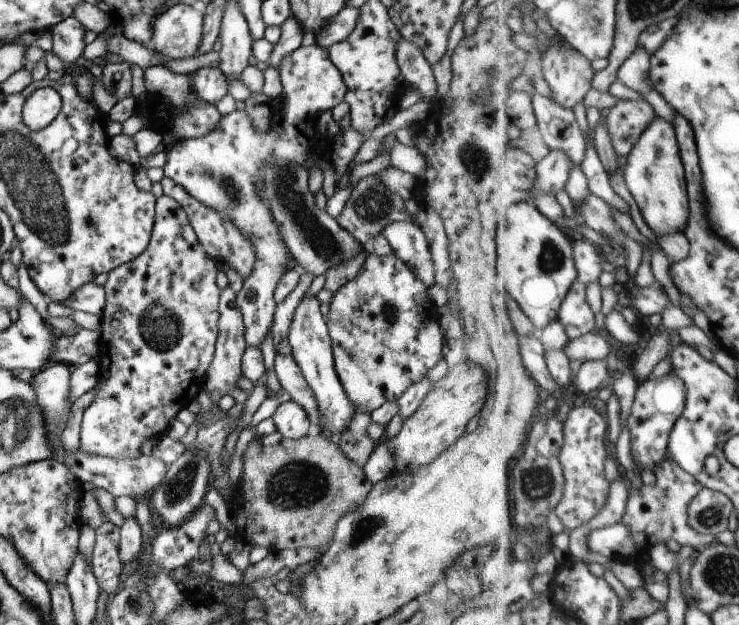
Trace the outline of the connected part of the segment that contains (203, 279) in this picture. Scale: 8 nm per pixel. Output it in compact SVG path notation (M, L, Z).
M164 194L158 197L155 202L155 220L146 250L138 258L117 266L107 274L108 278L103 284L106 294L105 305L100 314L101 341L99 344L99 357L97 358L99 361L98 384L94 386L95 396L93 401L83 414L79 449L80 452L86 452L86 454L94 453L96 456L106 456L106 458L116 458L116 460L134 460L134 458L142 456L143 443L156 441L166 436L166 432L168 432L171 422L176 418L176 414L182 408L187 408L192 400L196 400L199 392L204 388L205 376L212 362L216 339L218 338L220 318L218 307L221 290L216 285L216 276L218 276L216 261L204 252L184 209L176 200Z

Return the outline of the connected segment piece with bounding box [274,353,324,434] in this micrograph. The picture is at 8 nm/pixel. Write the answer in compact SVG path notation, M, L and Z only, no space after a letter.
M278 353L274 361L274 371L282 390L286 390L290 394L291 401L304 408L310 422L319 427L320 432L324 434L324 428L320 424L320 410L318 410L314 392L308 386L300 367L294 362L293 356Z

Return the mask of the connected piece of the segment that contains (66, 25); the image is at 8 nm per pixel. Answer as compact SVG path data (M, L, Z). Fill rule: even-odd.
M68 17L50 29L52 33L52 53L59 57L64 69L69 71L77 62L81 61L84 47L84 35L87 30L74 17Z

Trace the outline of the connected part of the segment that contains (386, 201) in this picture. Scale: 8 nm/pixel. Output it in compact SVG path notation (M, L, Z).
M378 174L368 175L359 180L353 188L348 201L340 215L337 217L338 224L347 230L354 238L363 244L368 253L374 253L372 239L384 232L384 228L392 222L408 221L414 223L414 218L403 209L404 200L394 194L382 184Z

